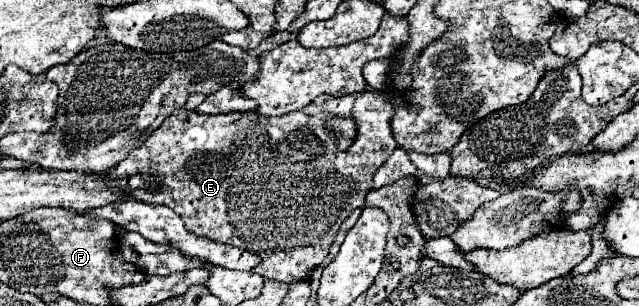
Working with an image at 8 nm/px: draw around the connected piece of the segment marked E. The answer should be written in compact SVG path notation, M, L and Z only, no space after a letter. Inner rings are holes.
M362 91L344 97L322 95L304 109L280 117L264 117L254 111L200 115L196 111L178 109L178 113L172 113L154 133L150 133L146 145L134 149L124 161L120 161L120 165L110 171L110 177L160 173L166 181L162 189L154 189L154 193L134 193L132 199L174 209L182 217L186 229L198 237L262 253L264 261L254 269L262 277L282 283L306 281L328 257L346 217L354 209L364 207L364 197L372 189L374 173L396 149L390 133L392 115L392 97L384 91ZM336 115L352 115L358 123L358 135L348 151L338 151L332 133L324 127L326 119Z

